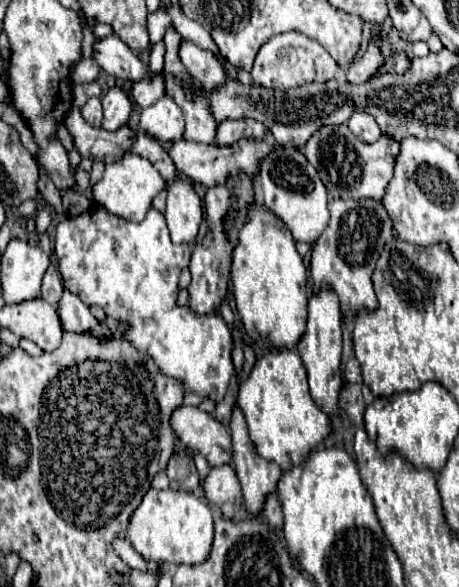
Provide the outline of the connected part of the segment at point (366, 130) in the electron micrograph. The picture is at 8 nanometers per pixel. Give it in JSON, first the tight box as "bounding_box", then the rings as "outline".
{"bounding_box":[348,113,382,143],"outline":[[[354,113],[348,121],[348,127],[364,143],[374,143],[382,135],[380,127],[376,125],[376,121],[368,113]]]}

